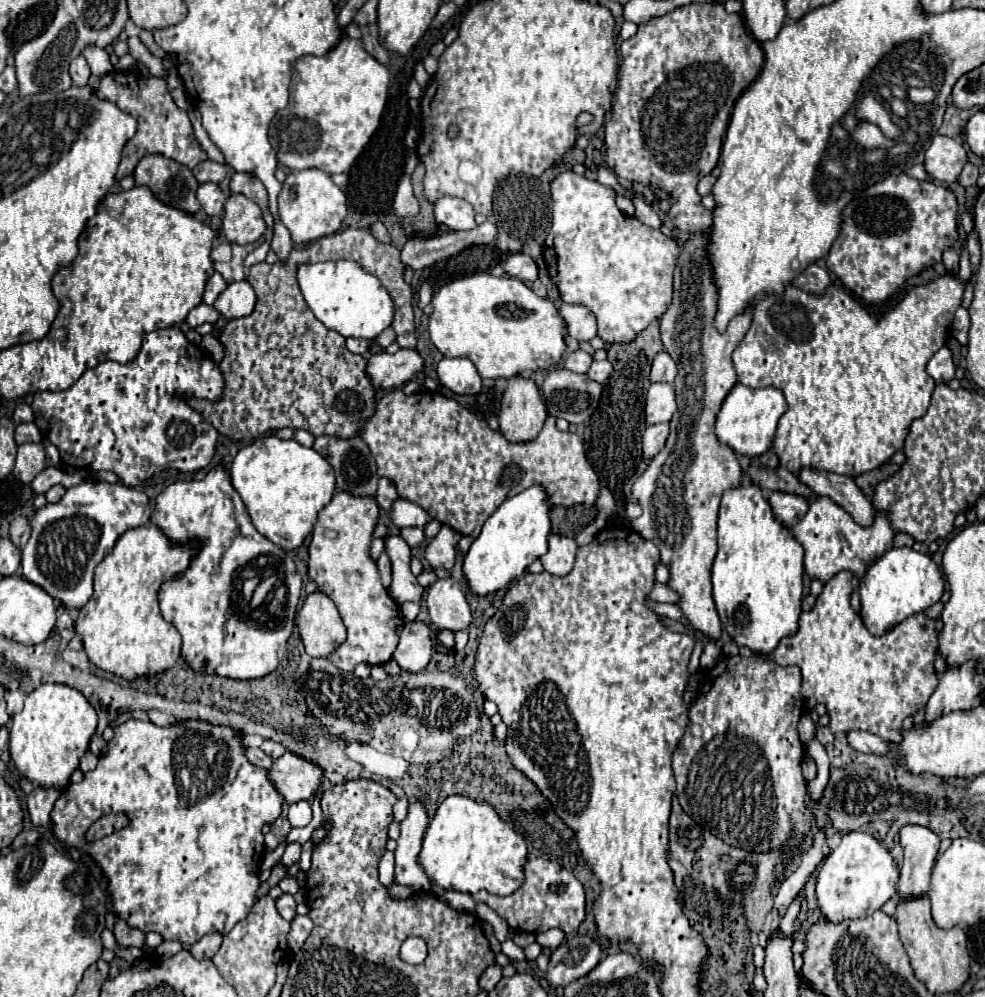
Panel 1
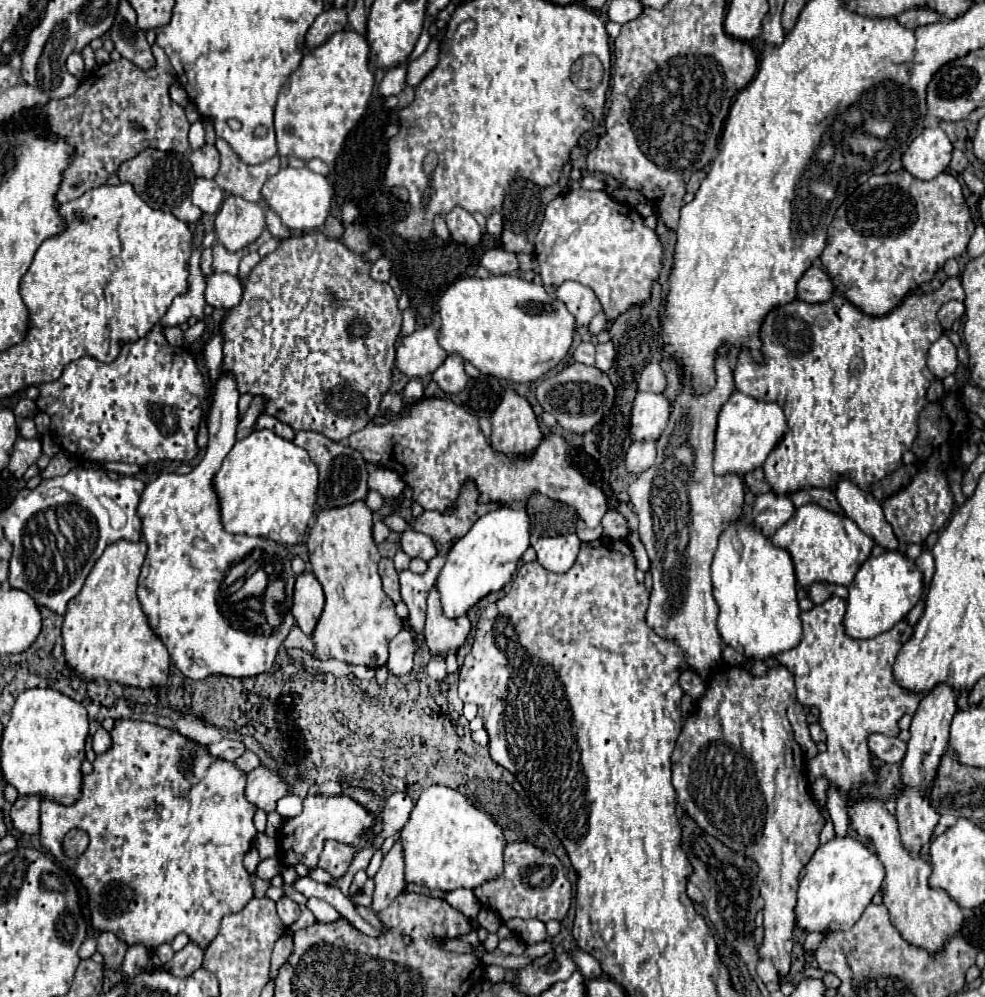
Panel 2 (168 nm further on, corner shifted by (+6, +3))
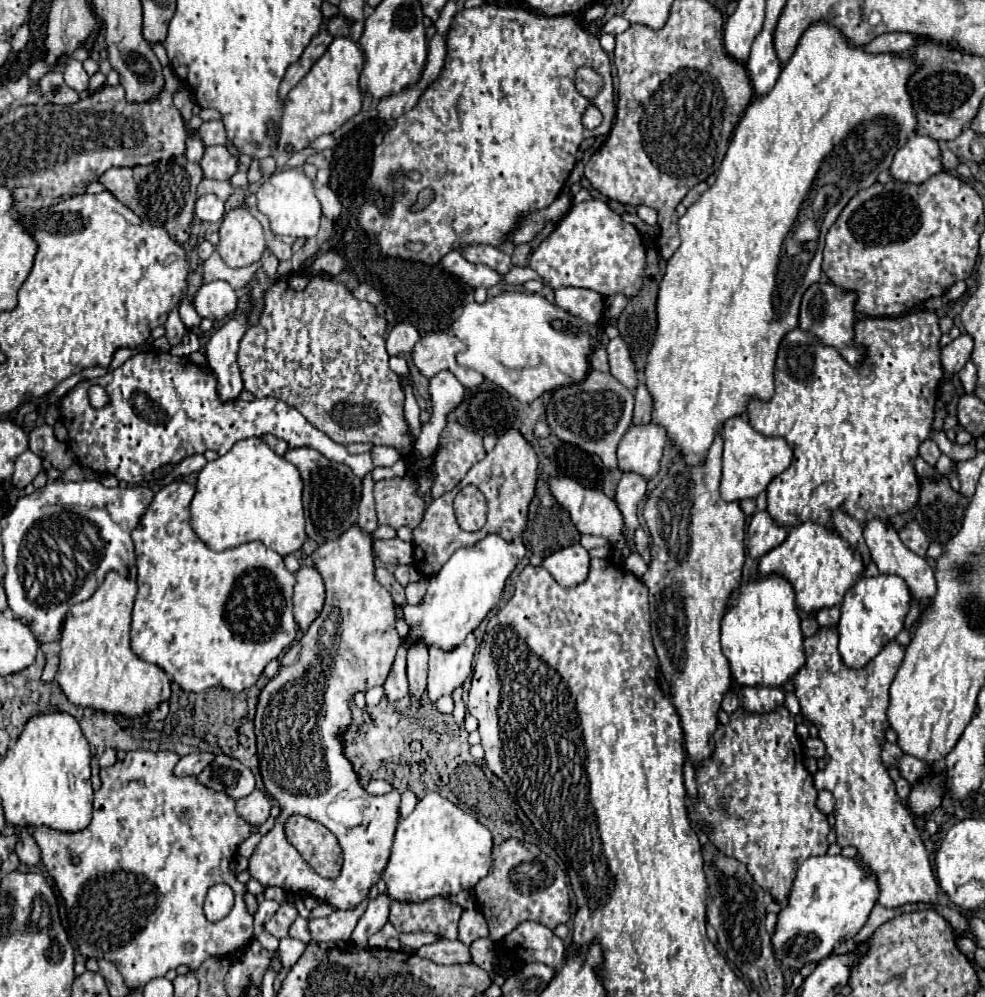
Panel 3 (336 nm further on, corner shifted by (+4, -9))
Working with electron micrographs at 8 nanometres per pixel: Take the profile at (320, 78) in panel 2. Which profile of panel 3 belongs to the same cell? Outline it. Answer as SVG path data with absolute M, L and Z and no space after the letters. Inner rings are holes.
M335 37L327 53L311 67L311 71L291 89L285 99L285 113L281 121L279 149L275 153L277 167L285 167L291 155L307 149L317 137L335 133L363 107L363 93L359 89L359 73L363 69L363 51L349 37Z

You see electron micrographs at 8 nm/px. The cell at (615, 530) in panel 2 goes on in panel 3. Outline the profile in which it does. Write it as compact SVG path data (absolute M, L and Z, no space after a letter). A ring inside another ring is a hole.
M582 535L579 543L585 549L593 549L602 546L607 547L607 545L609 545L609 541L607 541L607 539L603 539L603 537L595 537L589 535Z

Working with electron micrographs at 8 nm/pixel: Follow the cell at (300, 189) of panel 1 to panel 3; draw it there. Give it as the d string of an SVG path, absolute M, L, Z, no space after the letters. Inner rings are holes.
M285 169L271 175L261 183L255 197L257 197L257 209L269 217L273 233L293 239L299 237L309 239L317 235L321 223L321 203L315 197L313 181L307 179L301 169Z

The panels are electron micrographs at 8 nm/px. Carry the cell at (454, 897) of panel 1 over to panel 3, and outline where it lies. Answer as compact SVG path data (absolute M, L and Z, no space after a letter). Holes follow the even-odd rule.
M469 907L463 911L458 923L458 940L469 946L476 939L489 937L489 927L479 909Z

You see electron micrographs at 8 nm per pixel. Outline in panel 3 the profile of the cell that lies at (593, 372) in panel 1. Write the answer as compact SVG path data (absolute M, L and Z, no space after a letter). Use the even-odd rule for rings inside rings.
M615 337L615 339L609 341L607 355L609 355L609 371L611 371L611 375L619 383L623 383L627 389L635 389L637 381L639 381L637 371L635 371L635 365L631 363L629 349L623 343L621 337Z

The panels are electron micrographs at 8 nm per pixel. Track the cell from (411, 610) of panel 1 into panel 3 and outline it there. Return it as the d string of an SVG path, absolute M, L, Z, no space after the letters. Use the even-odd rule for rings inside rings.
M495 533L471 547L455 551L441 571L431 577L423 603L402 607L405 621L409 625L417 625L417 629L407 635L407 643L409 637L419 637L427 645L437 645L441 649L453 649L463 643L463 639L475 631L485 615L499 603L507 577L526 553L527 549L521 541L505 541Z

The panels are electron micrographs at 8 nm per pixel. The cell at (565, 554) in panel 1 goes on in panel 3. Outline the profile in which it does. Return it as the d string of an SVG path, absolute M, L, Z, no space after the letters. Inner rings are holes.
M571 545L545 557L541 565L553 575L553 579L559 585L571 587L571 585L581 583L587 577L589 553L581 545Z

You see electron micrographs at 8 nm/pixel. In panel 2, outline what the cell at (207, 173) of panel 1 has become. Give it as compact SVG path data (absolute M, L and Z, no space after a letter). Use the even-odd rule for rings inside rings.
M203 145L191 153L191 165L197 177L213 179L219 171L219 151L215 145Z

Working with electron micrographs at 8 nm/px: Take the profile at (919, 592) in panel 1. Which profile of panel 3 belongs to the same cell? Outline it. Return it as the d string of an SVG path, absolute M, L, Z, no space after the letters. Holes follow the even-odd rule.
M899 575L861 577L851 591L847 591L841 605L839 653L847 667L859 669L867 665L889 641L903 629L903 621L911 609L911 591Z

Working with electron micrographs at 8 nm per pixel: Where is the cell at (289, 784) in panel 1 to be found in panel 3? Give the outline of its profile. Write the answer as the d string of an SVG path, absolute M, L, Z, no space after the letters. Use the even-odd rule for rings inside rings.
M255 789L251 795L237 801L237 813L251 825L265 823L269 819L271 807L273 807L271 799L259 789Z

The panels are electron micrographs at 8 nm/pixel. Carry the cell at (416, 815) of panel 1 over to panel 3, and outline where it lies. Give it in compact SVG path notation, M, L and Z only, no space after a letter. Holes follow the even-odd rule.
M381 893L377 895L375 899L369 901L369 907L367 911L363 913L363 917L359 919L349 943L355 945L355 947L367 947L367 939L369 935L377 933L383 929L383 925L387 923L387 917L389 917L389 907L391 907L391 897L387 893Z

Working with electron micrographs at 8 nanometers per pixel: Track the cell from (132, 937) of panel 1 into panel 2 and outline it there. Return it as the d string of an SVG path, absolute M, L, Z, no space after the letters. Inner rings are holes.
M99 933L97 937L97 951L103 955L103 965L107 969L119 969L127 951L127 945L117 939L113 933Z

